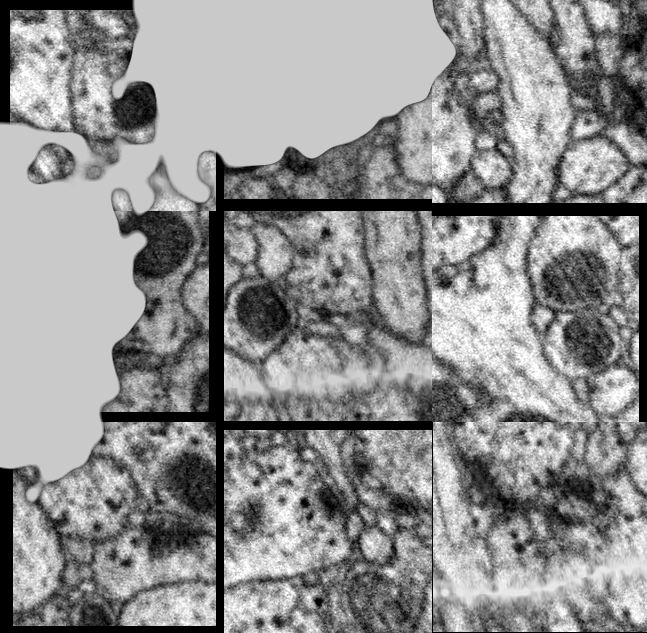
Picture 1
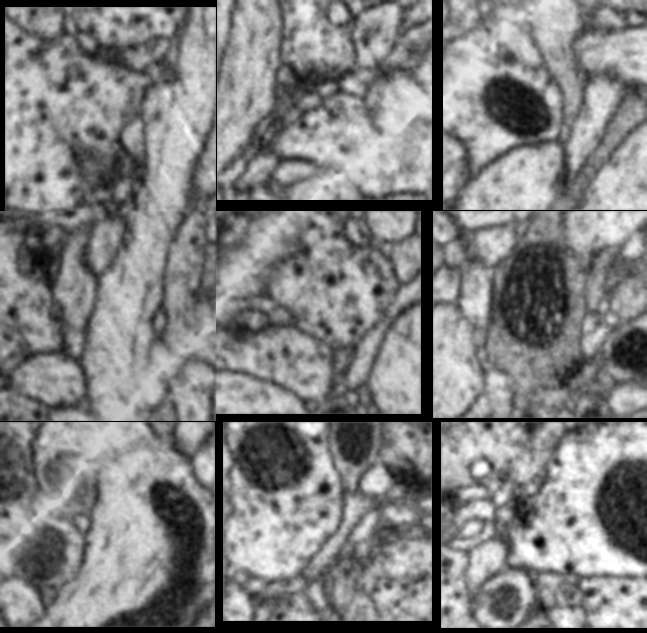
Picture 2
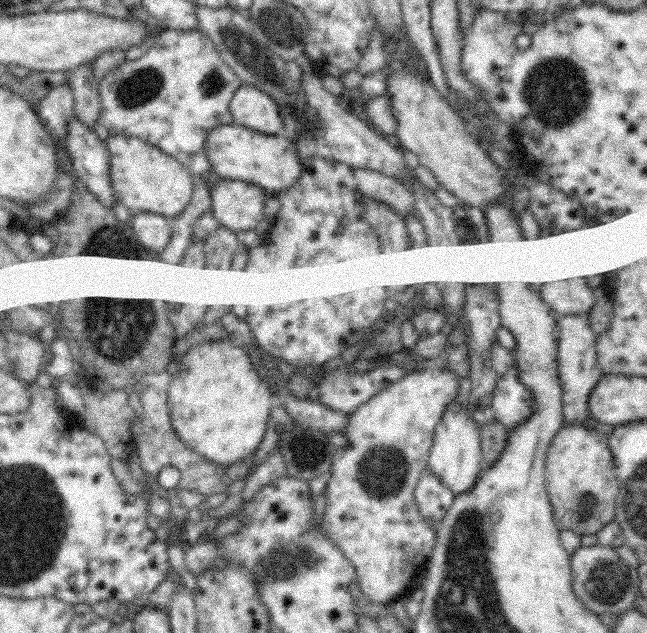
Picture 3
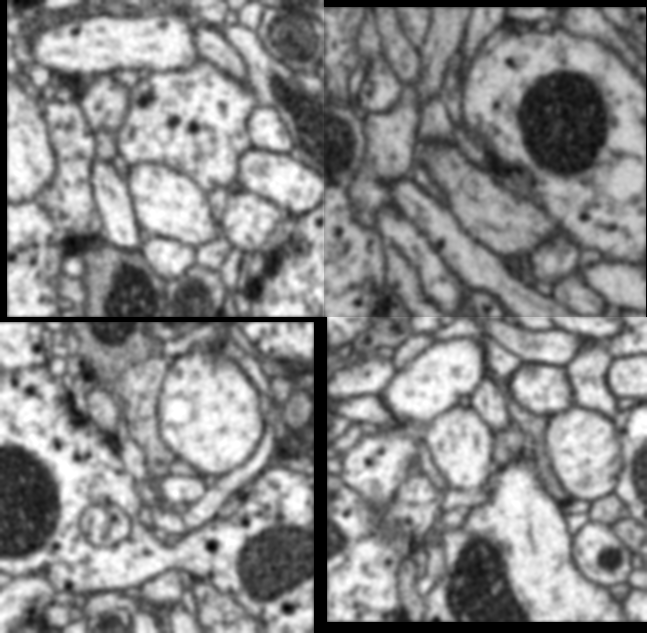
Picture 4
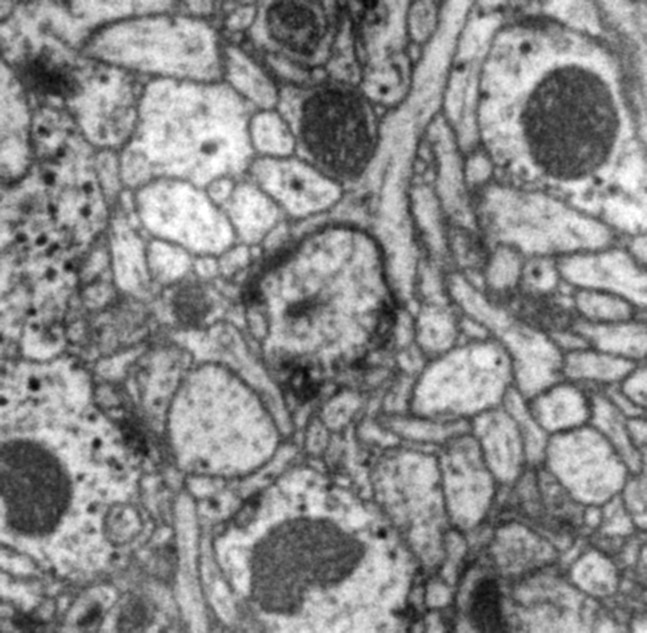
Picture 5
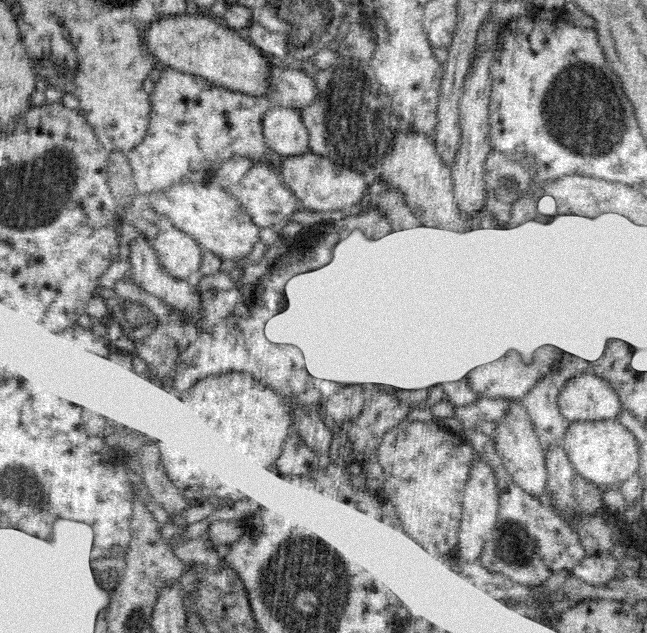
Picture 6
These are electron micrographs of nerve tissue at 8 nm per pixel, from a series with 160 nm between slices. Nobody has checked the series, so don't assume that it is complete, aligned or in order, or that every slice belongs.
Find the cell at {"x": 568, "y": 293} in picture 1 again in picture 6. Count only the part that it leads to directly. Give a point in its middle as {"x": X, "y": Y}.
{"x": 604, "y": 453}

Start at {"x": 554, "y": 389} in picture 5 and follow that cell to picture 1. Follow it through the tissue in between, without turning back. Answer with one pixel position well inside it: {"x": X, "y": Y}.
{"x": 495, "y": 170}

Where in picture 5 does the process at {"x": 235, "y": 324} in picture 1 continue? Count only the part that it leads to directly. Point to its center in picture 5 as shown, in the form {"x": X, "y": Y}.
{"x": 271, "y": 137}

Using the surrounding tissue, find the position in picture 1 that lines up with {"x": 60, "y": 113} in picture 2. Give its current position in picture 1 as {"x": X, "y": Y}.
{"x": 588, "y": 534}

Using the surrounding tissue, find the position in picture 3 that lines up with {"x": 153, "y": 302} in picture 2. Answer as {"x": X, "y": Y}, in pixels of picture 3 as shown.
{"x": 499, "y": 321}

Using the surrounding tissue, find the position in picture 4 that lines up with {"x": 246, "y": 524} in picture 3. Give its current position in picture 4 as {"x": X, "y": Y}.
{"x": 235, "y": 519}

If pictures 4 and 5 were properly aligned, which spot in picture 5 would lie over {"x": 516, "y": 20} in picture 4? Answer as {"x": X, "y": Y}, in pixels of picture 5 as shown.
{"x": 518, "y": 14}

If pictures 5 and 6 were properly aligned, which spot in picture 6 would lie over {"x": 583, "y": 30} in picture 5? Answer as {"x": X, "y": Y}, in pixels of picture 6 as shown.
{"x": 591, "y": 17}

